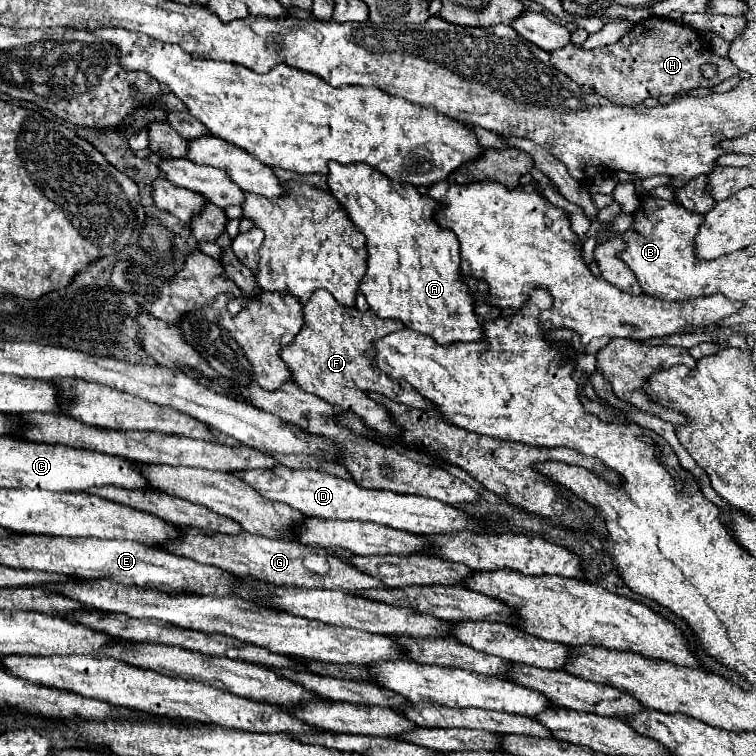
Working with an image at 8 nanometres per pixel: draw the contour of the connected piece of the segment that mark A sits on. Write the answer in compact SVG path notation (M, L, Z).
M332 161L328 187L330 187L330 193L338 199L338 203L346 209L352 223L366 237L368 269L366 269L364 279L360 281L360 291L366 297L370 309L376 313L376 317L398 319L408 329L430 335L436 343L482 341L484 331L474 315L470 289L462 281L458 239L454 237L454 233L450 233L448 229L442 229L432 219L434 201L430 201L430 197L426 195L420 195L416 186L410 183L394 182L366 163L354 163L346 167Z

